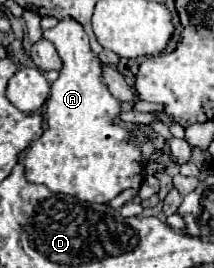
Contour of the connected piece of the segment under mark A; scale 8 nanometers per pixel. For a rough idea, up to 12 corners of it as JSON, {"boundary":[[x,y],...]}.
{"boundary":[[78,21],[42,37],[62,59],[26,181],[108,203],[146,159]]}

